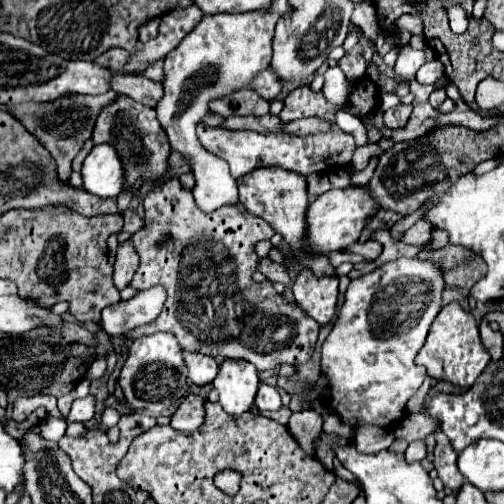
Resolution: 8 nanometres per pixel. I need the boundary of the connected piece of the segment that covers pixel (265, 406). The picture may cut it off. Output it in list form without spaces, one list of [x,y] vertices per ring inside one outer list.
[[[261,384],[257,398],[255,398],[255,406],[259,410],[279,410],[281,408],[281,396],[279,396],[277,388],[269,386],[269,384]]]

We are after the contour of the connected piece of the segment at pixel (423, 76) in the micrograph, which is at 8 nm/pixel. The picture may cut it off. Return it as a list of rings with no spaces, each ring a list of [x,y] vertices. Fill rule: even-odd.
[[[437,58],[425,62],[425,66],[417,70],[417,80],[421,84],[435,84],[439,78],[443,78],[443,62]]]

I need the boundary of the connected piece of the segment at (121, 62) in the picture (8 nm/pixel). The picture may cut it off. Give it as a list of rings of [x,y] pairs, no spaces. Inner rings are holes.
[[[113,48],[113,50],[107,50],[105,54],[101,54],[95,62],[105,66],[105,68],[109,68],[109,70],[119,70],[121,66],[125,66],[127,60],[129,60],[129,52],[127,50]]]

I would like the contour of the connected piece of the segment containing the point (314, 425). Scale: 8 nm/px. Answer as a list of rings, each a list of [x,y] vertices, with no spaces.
[[[315,410],[293,412],[289,418],[289,424],[287,424],[293,438],[297,438],[297,442],[303,446],[303,450],[309,454],[315,452],[315,440],[321,434],[321,426],[323,426],[323,418]]]

